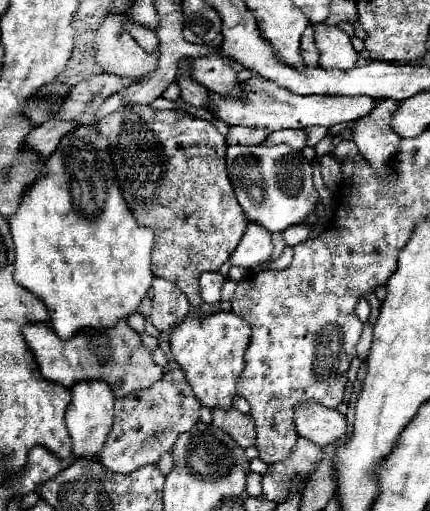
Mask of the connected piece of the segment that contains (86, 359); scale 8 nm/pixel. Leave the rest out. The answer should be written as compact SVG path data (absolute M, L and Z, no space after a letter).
M121 320L115 328L109 328L109 332L83 330L71 340L61 340L53 328L45 324L27 324L23 334L31 352L35 354L41 374L65 388L71 388L79 380L103 380L111 384L115 398L123 398L135 390L153 386L157 380L161 380L163 374L163 368L153 362L151 352L141 344L139 334L129 328L125 320Z

